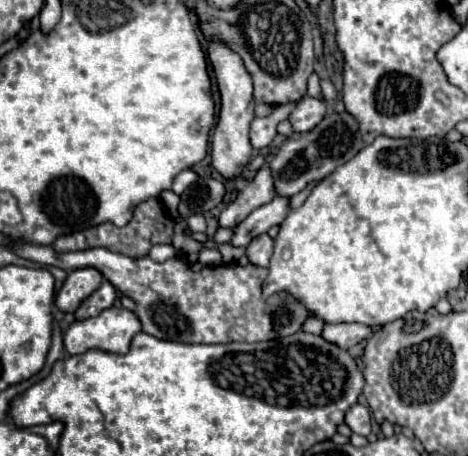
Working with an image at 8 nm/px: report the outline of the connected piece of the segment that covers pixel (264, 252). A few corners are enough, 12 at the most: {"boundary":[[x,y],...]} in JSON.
{"boundary":[[265,233],[247,247],[253,265],[267,267],[273,253],[273,239]]}

